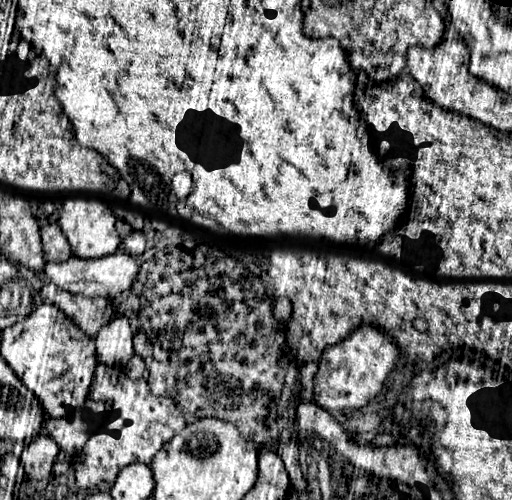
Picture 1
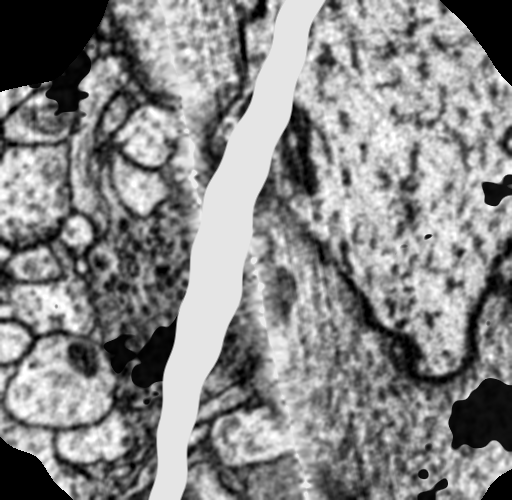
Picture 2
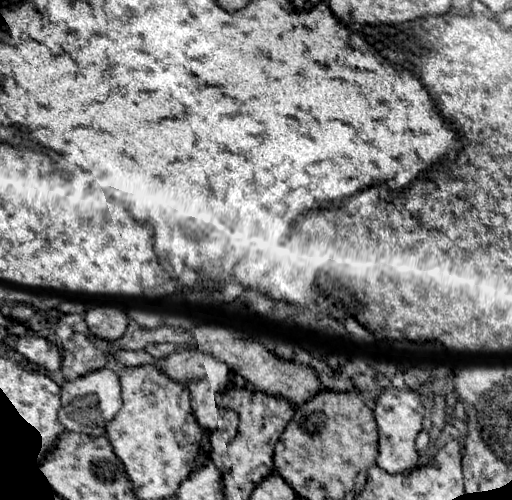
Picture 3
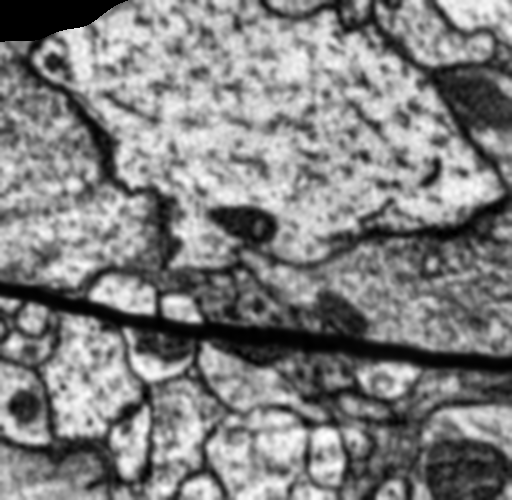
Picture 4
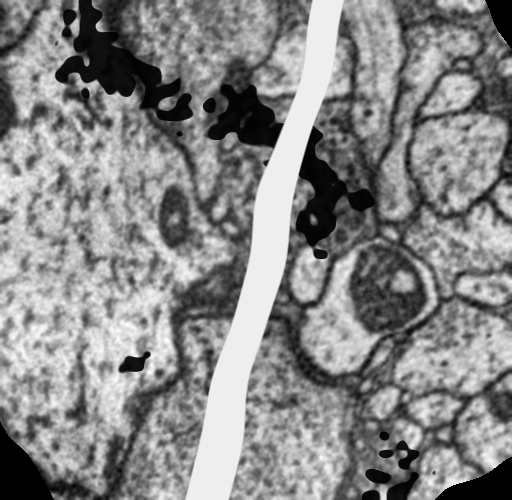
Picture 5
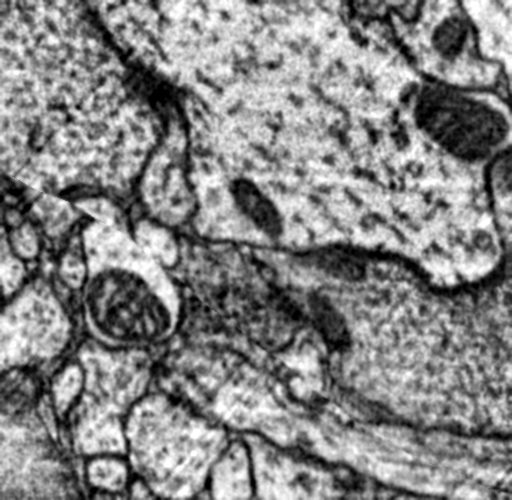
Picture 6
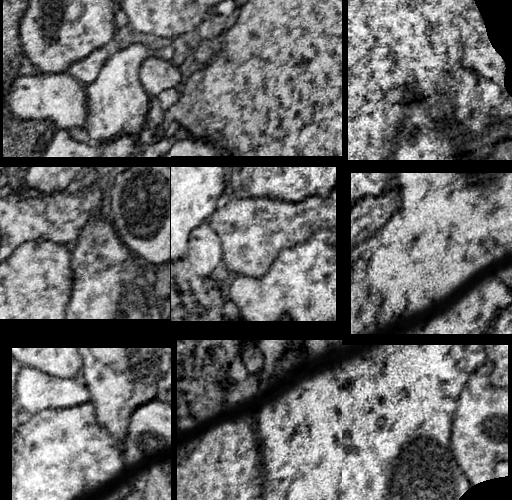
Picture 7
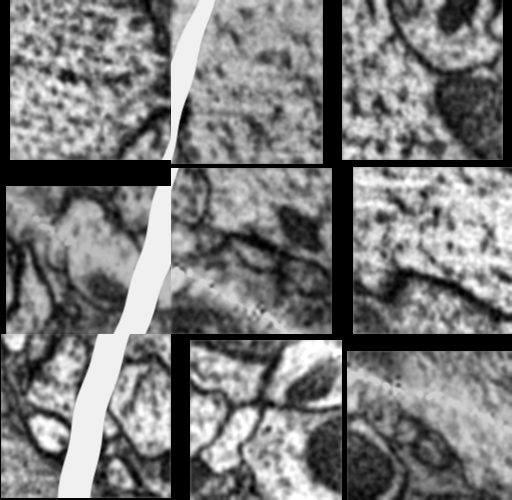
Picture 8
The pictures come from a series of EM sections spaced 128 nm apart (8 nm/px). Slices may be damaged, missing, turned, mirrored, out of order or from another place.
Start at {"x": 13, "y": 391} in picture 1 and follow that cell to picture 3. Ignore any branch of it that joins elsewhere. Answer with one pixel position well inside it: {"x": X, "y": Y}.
{"x": 89, "y": 473}

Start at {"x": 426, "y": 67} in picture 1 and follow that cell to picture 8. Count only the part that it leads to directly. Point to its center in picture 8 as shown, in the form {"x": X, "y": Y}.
{"x": 449, "y": 33}

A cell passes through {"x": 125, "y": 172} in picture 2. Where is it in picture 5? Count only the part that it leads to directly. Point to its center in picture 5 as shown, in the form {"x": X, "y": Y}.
{"x": 307, "y": 274}

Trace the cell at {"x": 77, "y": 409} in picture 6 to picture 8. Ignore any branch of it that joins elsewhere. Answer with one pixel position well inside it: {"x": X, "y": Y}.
{"x": 55, "y": 387}

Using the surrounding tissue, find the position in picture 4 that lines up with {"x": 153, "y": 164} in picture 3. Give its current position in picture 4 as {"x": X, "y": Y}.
{"x": 173, "y": 151}

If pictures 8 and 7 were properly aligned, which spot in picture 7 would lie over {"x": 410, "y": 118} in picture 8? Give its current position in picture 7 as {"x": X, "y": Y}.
{"x": 388, "y": 430}

